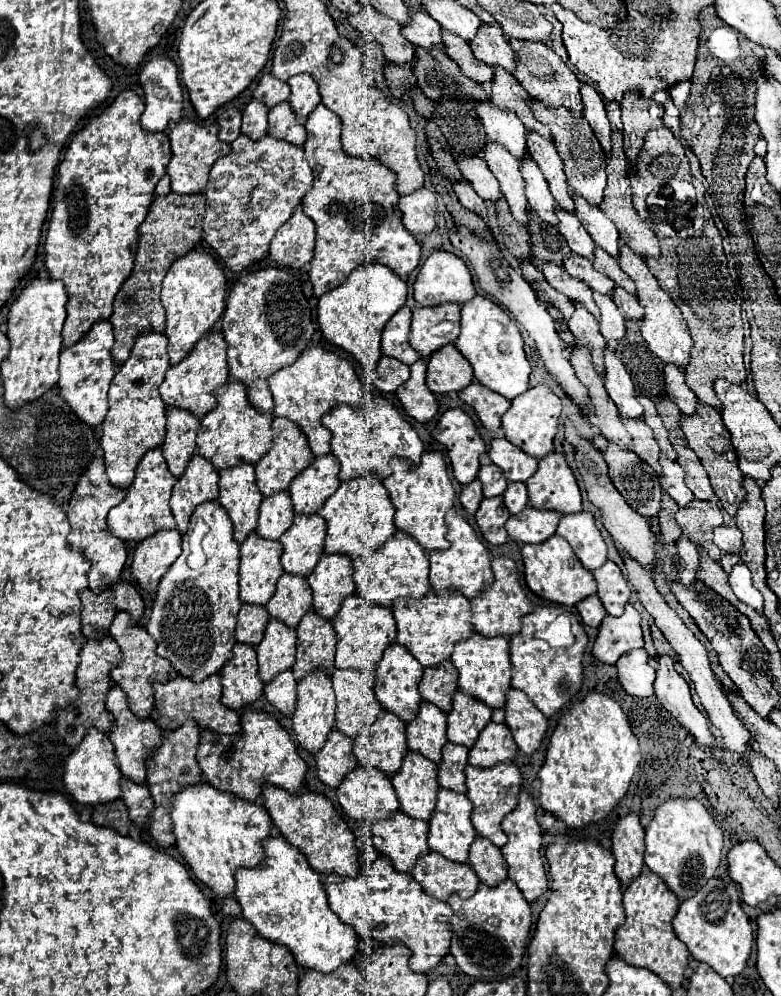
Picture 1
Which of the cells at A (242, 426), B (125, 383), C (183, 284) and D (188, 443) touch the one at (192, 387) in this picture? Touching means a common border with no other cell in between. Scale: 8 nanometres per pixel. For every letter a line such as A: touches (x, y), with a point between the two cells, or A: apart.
A: touches (215, 398)
B: touches (160, 384)
C: touches (192, 348)
D: touches (184, 408)

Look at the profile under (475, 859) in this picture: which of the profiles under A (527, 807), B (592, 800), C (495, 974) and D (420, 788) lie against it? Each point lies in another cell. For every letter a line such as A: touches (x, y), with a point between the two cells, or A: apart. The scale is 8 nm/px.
A: touches (505, 861)
B: apart
C: touches (494, 884)
D: apart

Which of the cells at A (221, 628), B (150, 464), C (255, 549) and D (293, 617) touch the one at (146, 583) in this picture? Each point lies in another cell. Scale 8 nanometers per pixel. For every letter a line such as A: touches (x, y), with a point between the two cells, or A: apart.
A: touches (169, 565)
B: touches (155, 532)
C: apart
D: apart

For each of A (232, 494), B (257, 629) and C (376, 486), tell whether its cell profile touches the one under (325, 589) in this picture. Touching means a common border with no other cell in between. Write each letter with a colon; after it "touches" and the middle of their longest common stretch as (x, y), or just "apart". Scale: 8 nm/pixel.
A: apart
B: apart
C: touches (340, 553)

